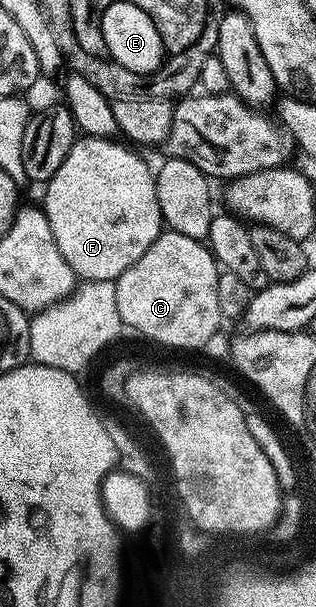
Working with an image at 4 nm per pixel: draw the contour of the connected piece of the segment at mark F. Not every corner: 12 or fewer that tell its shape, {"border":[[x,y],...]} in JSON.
{"border":[[78,138],[43,187],[55,245],[115,281],[161,236],[132,146]]}

